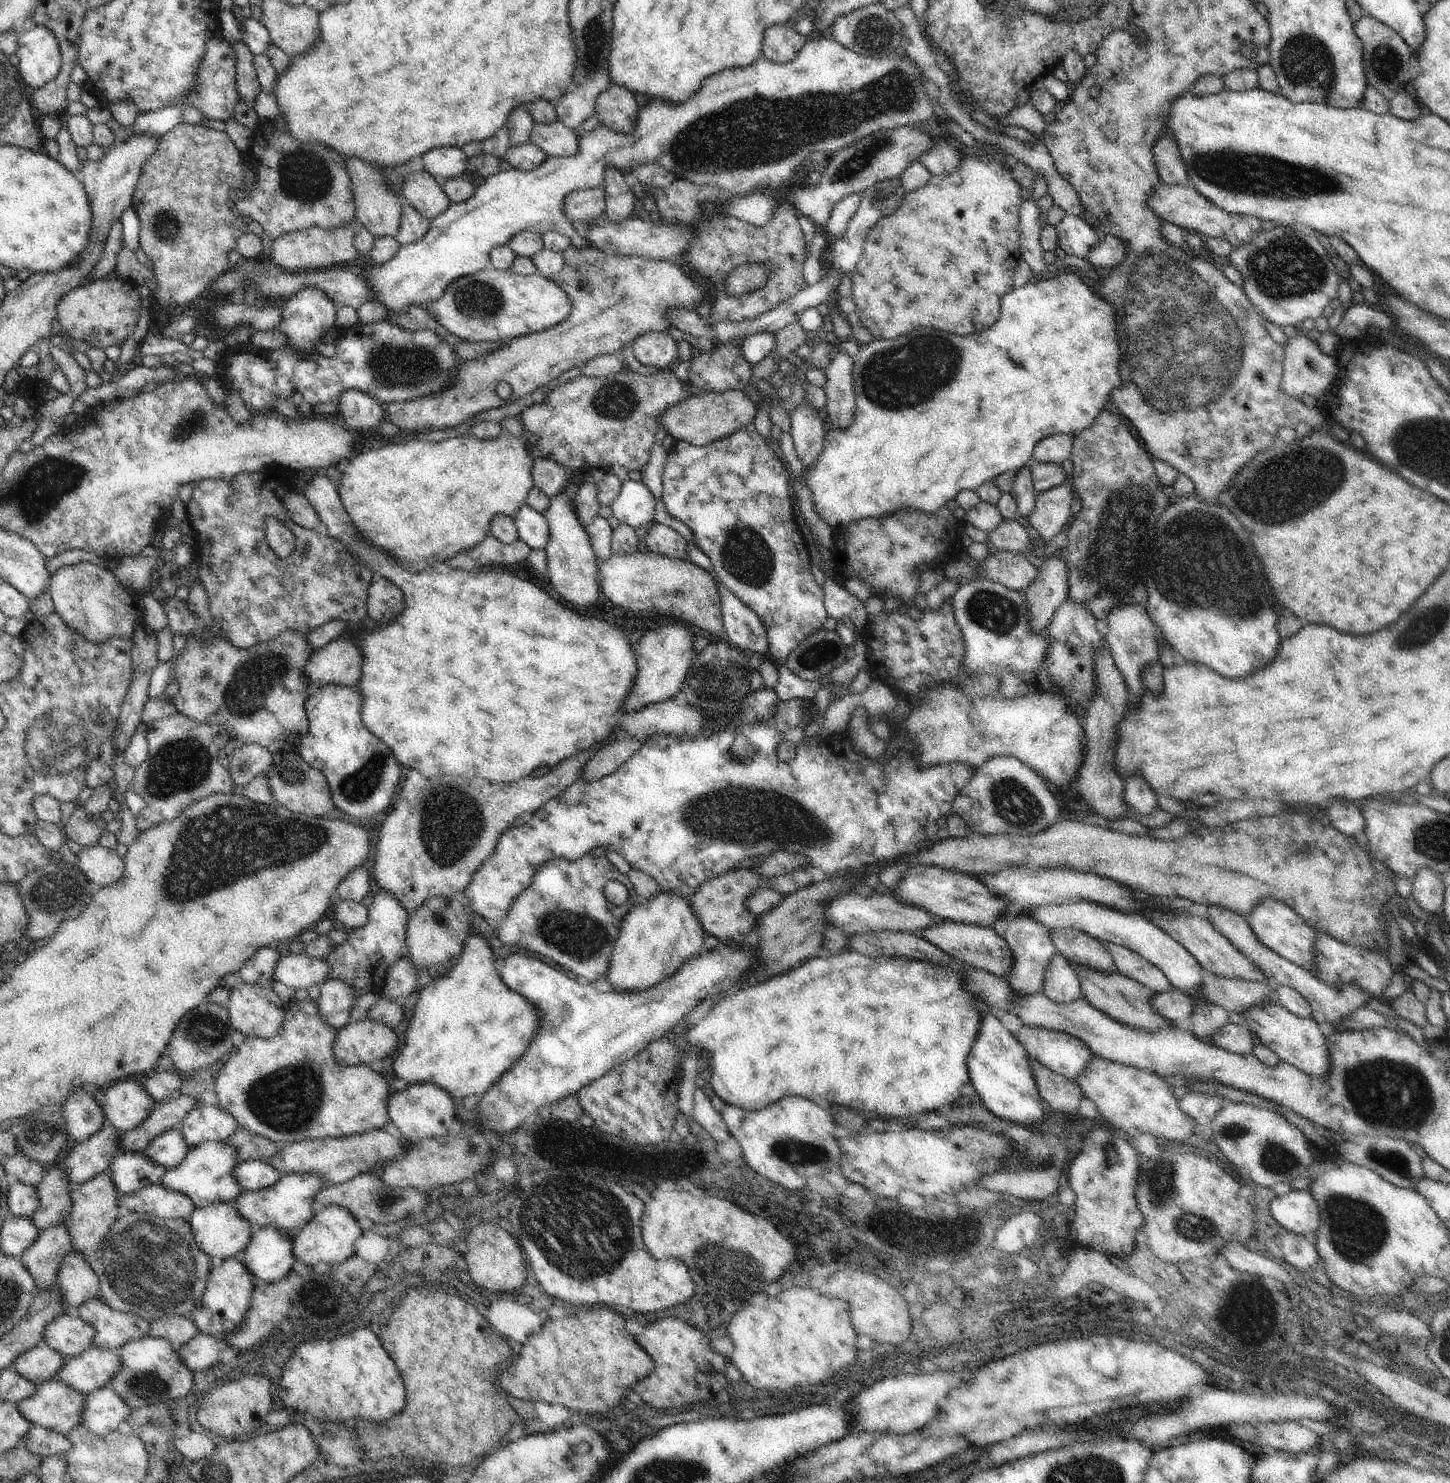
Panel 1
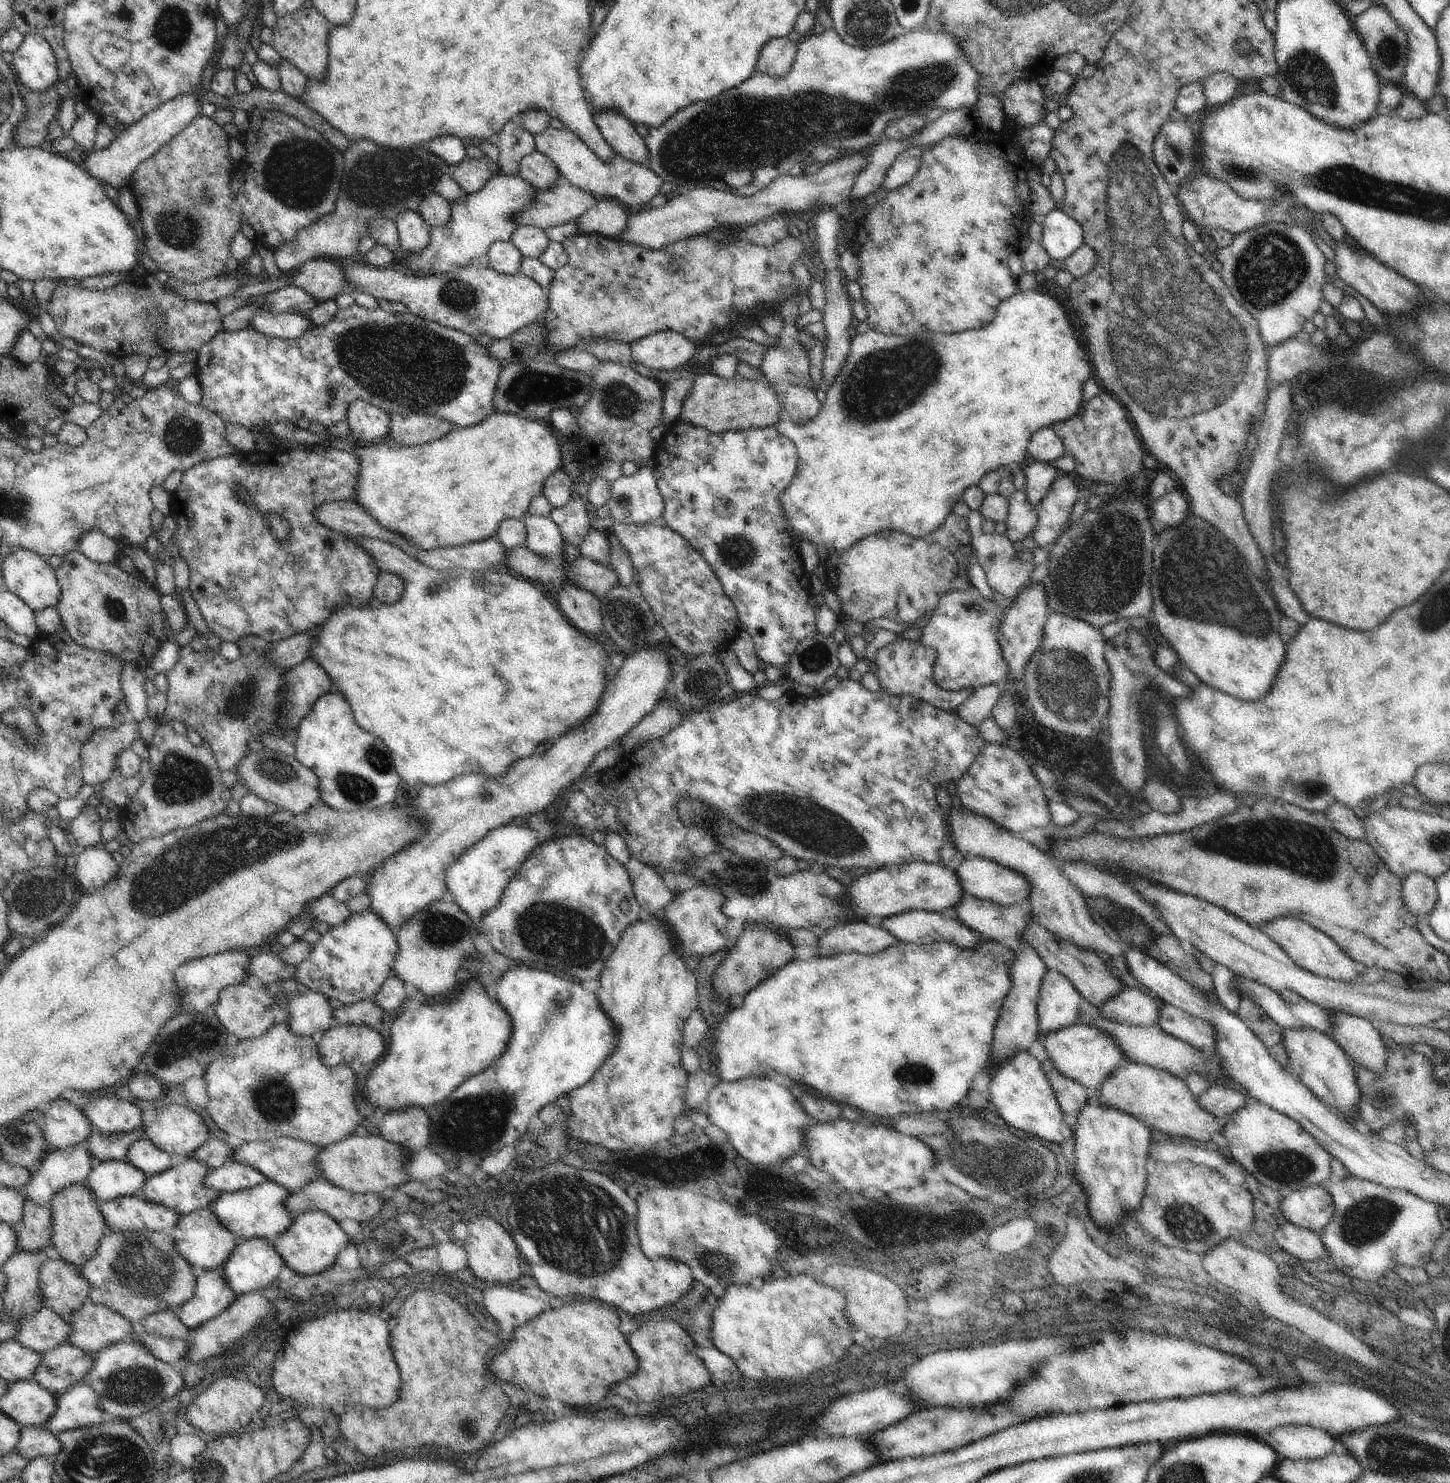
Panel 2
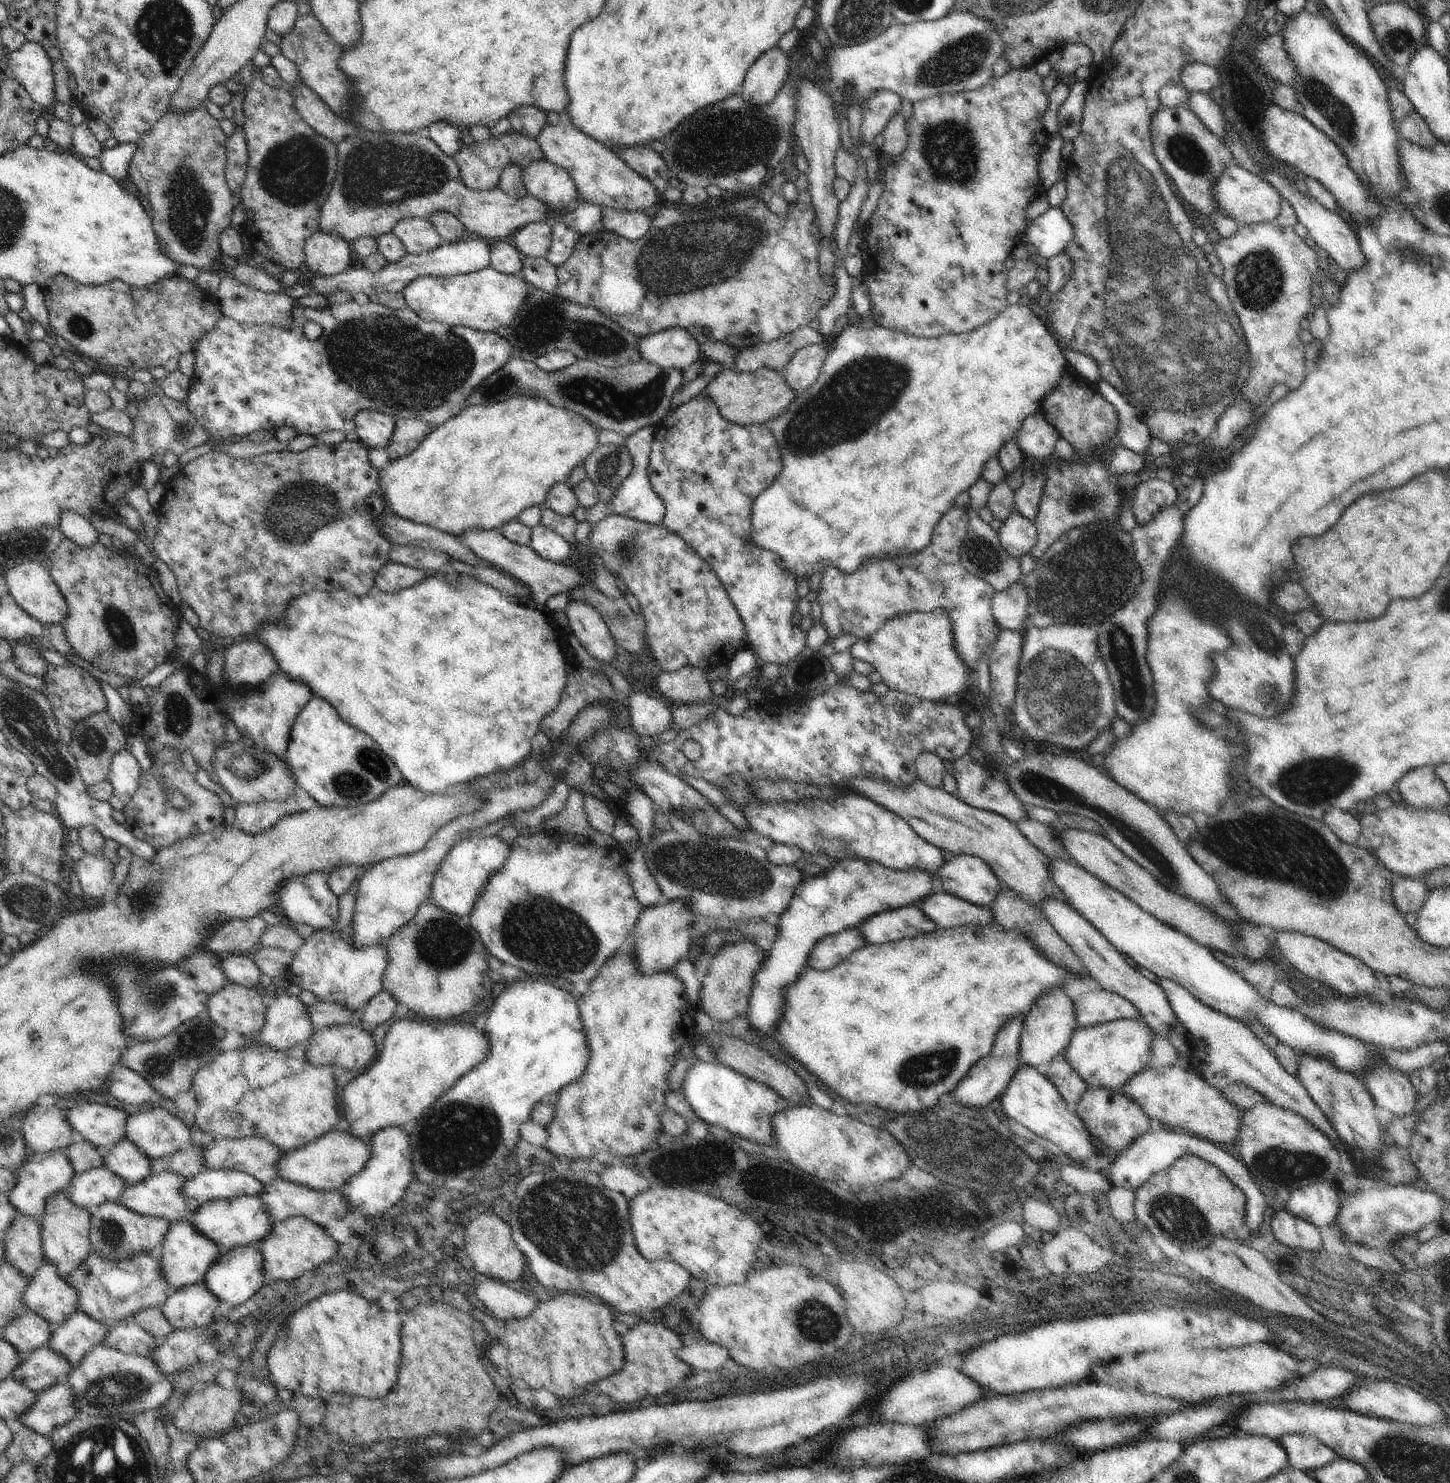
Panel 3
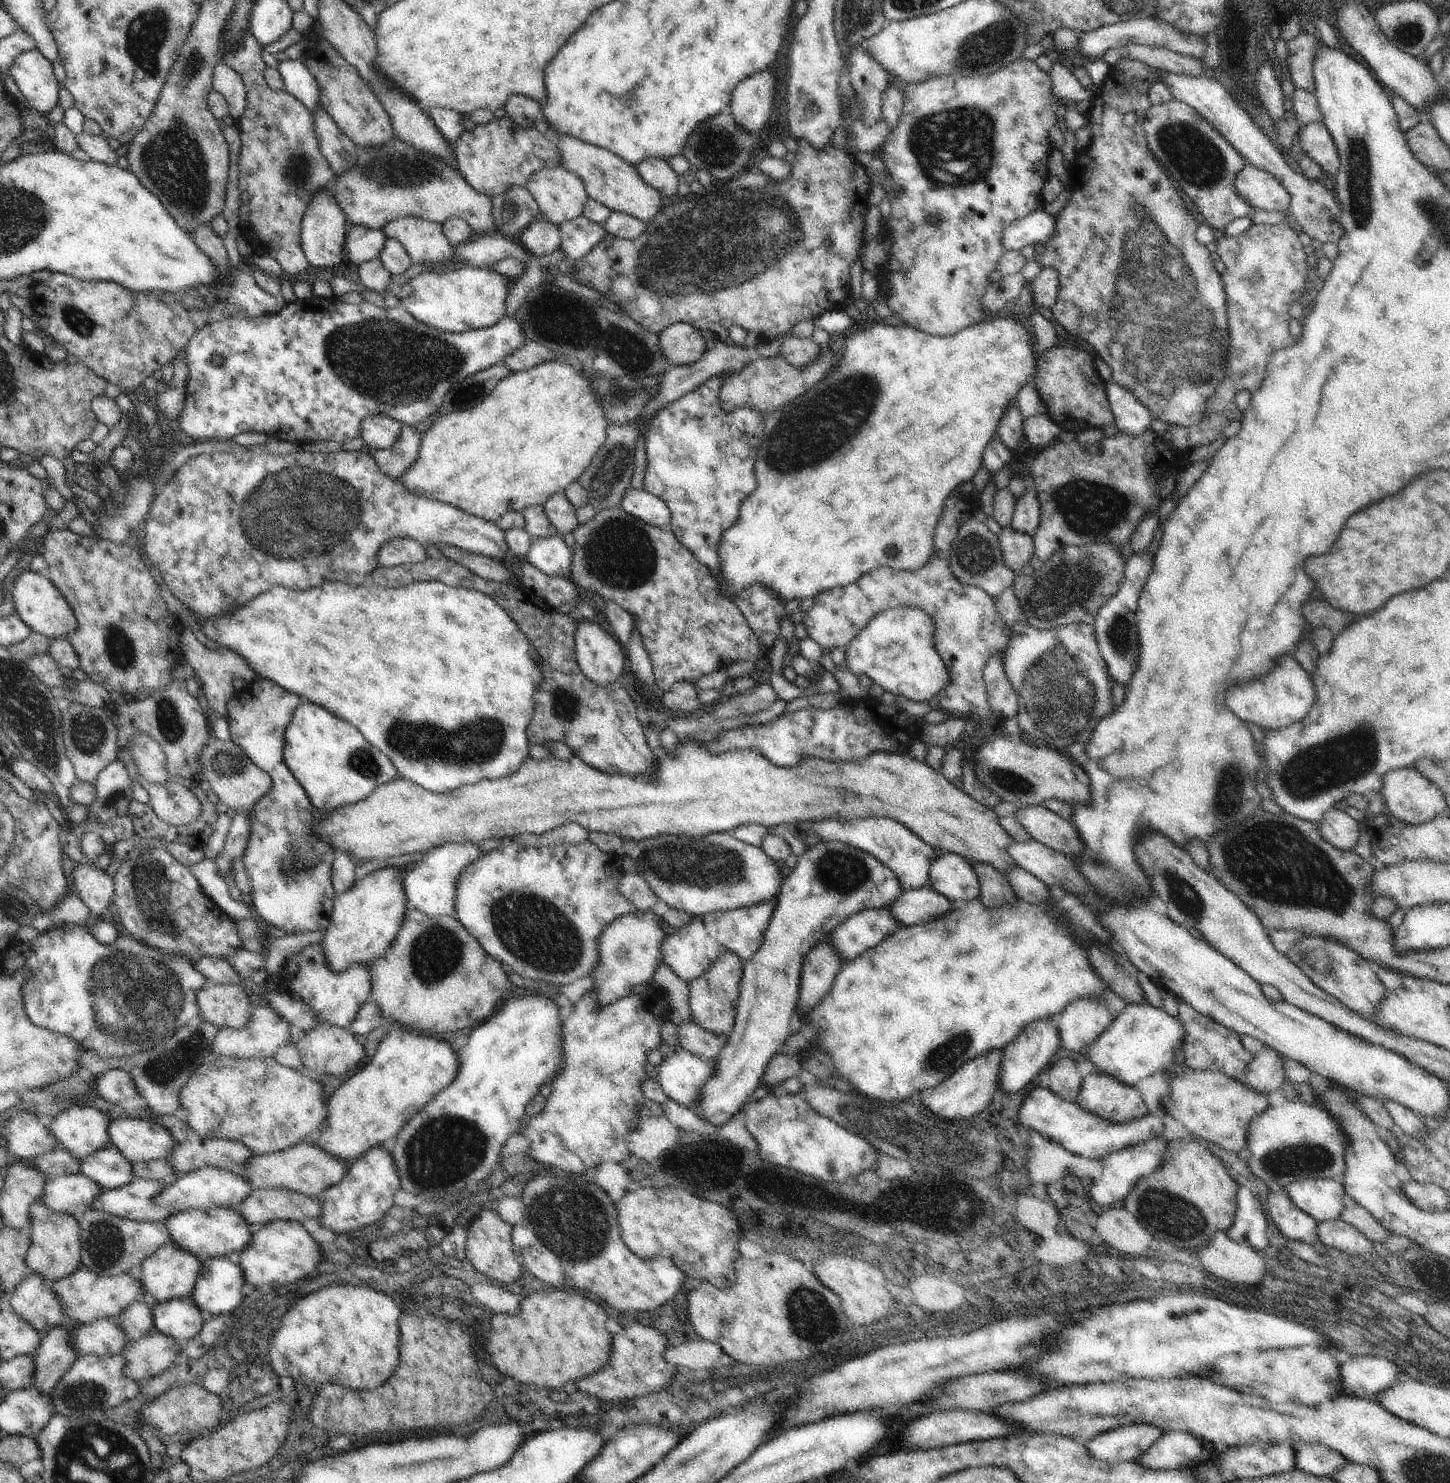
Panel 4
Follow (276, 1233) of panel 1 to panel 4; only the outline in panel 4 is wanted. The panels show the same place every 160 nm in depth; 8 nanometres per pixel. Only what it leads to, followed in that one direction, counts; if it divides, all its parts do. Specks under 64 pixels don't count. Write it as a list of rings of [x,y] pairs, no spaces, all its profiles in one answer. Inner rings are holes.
[[[208,1258],[200,1268],[190,1297],[207,1317],[228,1314],[242,1305],[244,1272],[228,1258]]]

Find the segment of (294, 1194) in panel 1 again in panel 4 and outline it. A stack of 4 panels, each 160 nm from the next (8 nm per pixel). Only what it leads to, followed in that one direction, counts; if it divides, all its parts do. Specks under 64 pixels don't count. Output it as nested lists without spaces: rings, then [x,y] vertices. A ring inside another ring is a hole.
[[[216,1206],[210,1210],[190,1208],[188,1211],[180,1211],[170,1216],[164,1224],[168,1228],[170,1241],[174,1242],[178,1248],[192,1252],[203,1263],[208,1258],[221,1258],[242,1251],[252,1240],[253,1233],[253,1229],[236,1210],[224,1206]]]

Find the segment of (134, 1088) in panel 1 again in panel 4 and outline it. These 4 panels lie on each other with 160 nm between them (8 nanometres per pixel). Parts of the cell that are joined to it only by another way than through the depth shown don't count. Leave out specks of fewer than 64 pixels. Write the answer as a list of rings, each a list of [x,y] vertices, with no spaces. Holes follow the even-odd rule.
[[[84,1104],[65,1107],[48,1128],[56,1136],[58,1146],[70,1152],[81,1162],[99,1149],[109,1146],[108,1126],[111,1118],[107,1112]]]

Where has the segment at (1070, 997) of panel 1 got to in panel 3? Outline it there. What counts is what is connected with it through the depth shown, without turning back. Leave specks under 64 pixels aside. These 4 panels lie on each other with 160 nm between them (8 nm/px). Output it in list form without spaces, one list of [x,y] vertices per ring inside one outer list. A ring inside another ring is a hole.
[[[1052,988],[1048,994],[1040,996],[1036,1000],[1036,1004],[1032,1004],[1030,1012],[1024,1018],[1024,1030],[1020,1034],[1018,1060],[1020,1060],[1021,1066],[1044,1068],[1054,1056],[1063,1053],[1076,1028],[1074,1012],[1074,1002],[1066,996],[1063,988]]]

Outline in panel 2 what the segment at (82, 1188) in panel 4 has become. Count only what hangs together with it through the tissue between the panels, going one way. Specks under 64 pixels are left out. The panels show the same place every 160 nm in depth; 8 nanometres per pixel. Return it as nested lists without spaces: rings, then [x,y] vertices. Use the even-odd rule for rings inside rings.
[[[128,1160],[97,1162],[86,1183],[96,1202],[104,1202],[141,1194],[149,1178]]]

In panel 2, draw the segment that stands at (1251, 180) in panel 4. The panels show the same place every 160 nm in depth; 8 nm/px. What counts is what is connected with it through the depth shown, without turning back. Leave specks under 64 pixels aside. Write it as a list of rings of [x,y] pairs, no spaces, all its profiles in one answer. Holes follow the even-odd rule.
[[[1199,174],[1194,178],[1182,183],[1178,188],[1177,200],[1180,202],[1181,209],[1186,212],[1184,215],[1197,228],[1214,228],[1228,230],[1232,234],[1241,234],[1248,230],[1259,227],[1272,221],[1270,204],[1262,203],[1260,200],[1244,200],[1238,196],[1226,182],[1220,178],[1216,180],[1214,176]]]

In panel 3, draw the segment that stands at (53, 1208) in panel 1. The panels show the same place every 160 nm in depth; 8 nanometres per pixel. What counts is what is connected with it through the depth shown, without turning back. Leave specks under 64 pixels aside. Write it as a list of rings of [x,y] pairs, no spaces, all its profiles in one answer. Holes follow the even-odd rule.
[[[19,1214],[6,1233],[1,1235],[4,1242],[3,1260],[18,1268],[29,1281],[46,1263],[42,1254],[41,1231],[41,1218]]]

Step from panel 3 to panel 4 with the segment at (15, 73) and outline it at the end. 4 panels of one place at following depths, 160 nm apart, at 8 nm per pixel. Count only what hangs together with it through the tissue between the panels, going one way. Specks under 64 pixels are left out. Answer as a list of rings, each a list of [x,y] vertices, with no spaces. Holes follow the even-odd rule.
[[[37,49],[24,52],[9,67],[9,73],[22,95],[37,112],[50,113],[59,102],[61,84],[54,75],[54,64]]]

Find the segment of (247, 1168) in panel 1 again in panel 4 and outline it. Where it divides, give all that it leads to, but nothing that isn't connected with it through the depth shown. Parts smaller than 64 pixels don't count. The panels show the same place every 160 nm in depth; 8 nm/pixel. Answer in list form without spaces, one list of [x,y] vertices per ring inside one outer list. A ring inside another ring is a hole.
[[[205,1167],[180,1176],[174,1184],[162,1190],[154,1198],[154,1202],[160,1208],[170,1208],[174,1214],[188,1211],[190,1208],[210,1210],[216,1206],[224,1206],[234,1209],[250,1192],[253,1190],[250,1188],[248,1180],[244,1180],[242,1175],[217,1167]]]

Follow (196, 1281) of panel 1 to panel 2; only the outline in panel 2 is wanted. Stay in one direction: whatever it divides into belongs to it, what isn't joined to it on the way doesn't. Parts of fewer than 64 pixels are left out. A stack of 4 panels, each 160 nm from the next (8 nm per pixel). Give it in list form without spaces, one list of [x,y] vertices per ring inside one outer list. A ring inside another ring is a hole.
[[[112,1232],[100,1242],[94,1257],[82,1267],[80,1276],[84,1276],[90,1282],[91,1303],[106,1306],[118,1314],[122,1314],[126,1320],[139,1326],[141,1321],[156,1312],[164,1310],[177,1310],[194,1296],[198,1273],[192,1270],[192,1266],[178,1254],[171,1233],[169,1232]]]

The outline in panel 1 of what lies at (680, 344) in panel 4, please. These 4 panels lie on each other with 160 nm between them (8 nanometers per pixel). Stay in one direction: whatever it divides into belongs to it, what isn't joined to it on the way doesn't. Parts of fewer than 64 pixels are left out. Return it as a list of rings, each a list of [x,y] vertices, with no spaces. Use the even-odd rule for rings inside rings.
[[[652,331],[636,338],[632,349],[640,363],[658,370],[672,369],[679,362],[678,343],[666,331]]]

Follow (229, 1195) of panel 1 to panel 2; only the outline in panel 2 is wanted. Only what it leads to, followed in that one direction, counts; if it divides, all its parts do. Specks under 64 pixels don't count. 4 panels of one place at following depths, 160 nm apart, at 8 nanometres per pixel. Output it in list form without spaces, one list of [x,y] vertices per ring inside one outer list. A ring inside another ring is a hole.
[[[190,1155],[184,1160],[178,1159],[174,1166],[161,1174],[154,1175],[144,1184],[142,1198],[154,1204],[162,1204],[166,1208],[176,1210],[180,1216],[186,1216],[196,1210],[212,1207],[213,1203],[221,1196],[214,1188],[208,1188],[204,1184],[204,1178],[210,1174],[208,1166]]]

